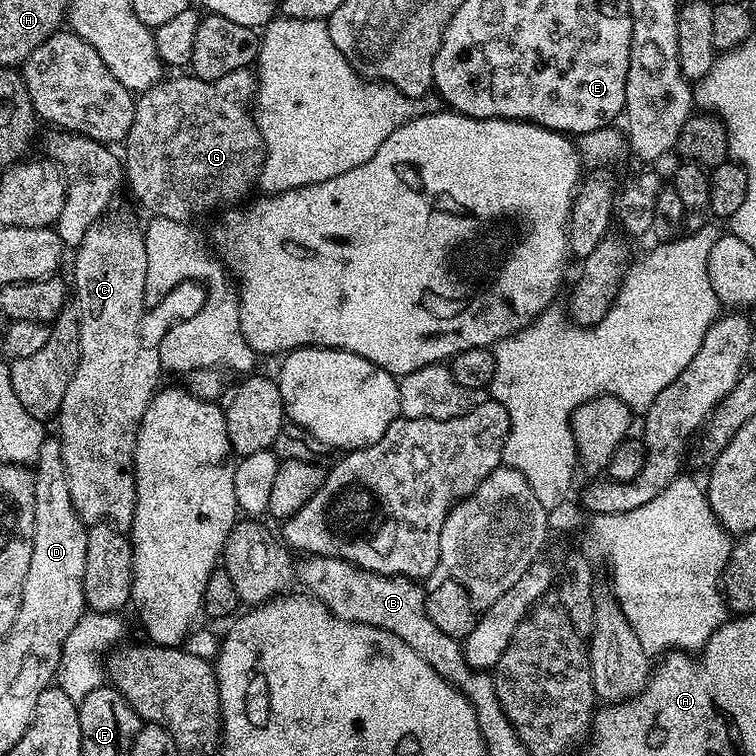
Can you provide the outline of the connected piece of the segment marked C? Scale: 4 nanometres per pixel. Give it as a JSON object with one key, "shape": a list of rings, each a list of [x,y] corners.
{"shape":[[[112,215],[95,220],[90,230],[86,230],[82,242],[74,248],[76,261],[72,264],[71,283],[74,285],[76,319],[80,321],[80,361],[74,370],[74,378],[70,378],[70,386],[66,386],[66,398],[62,398],[58,413],[58,439],[62,446],[66,478],[70,482],[70,498],[80,519],[88,526],[107,522],[119,532],[128,534],[132,530],[136,509],[136,435],[146,414],[146,406],[156,395],[162,381],[160,356],[154,349],[147,348],[140,337],[140,319],[146,313],[144,234],[130,221]]]}

